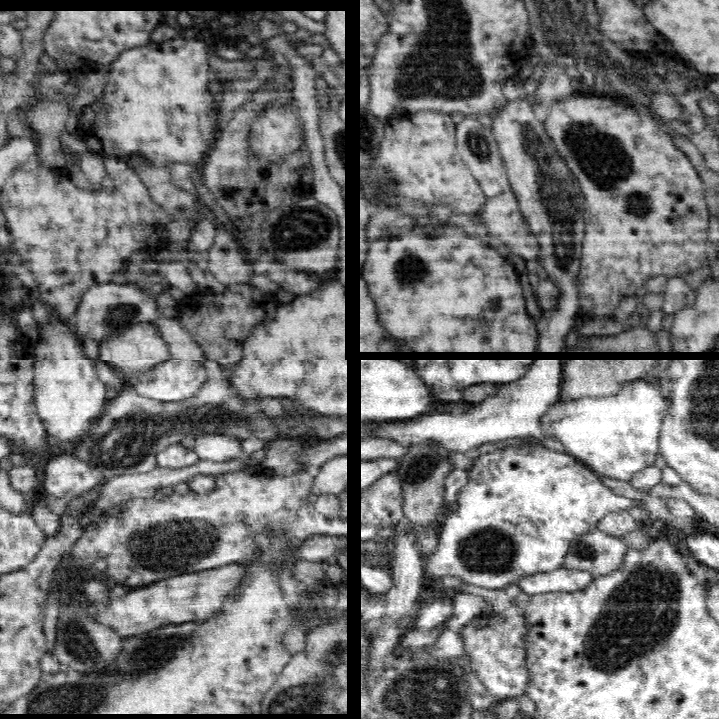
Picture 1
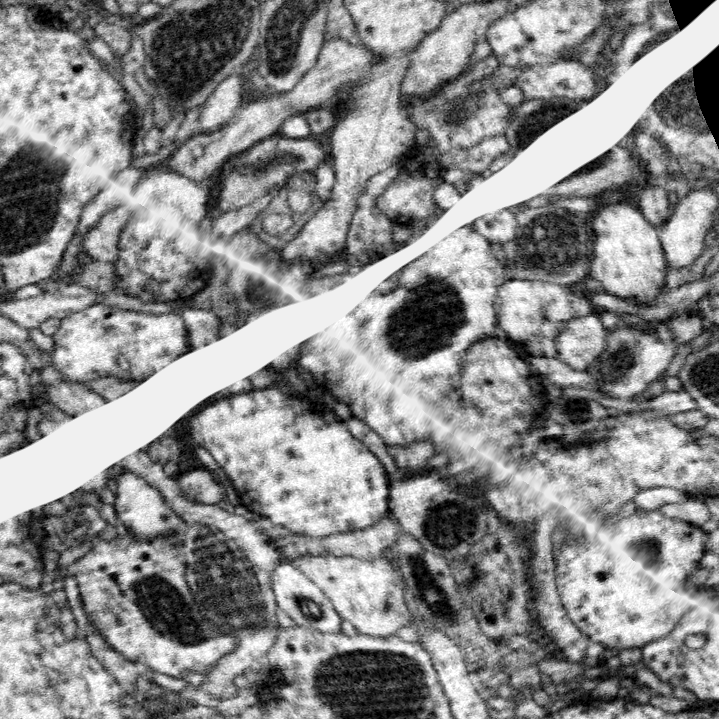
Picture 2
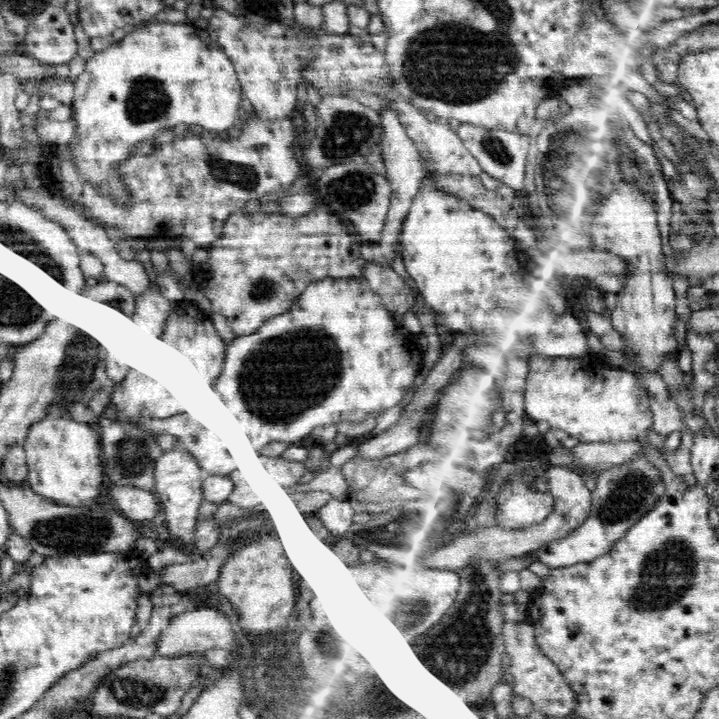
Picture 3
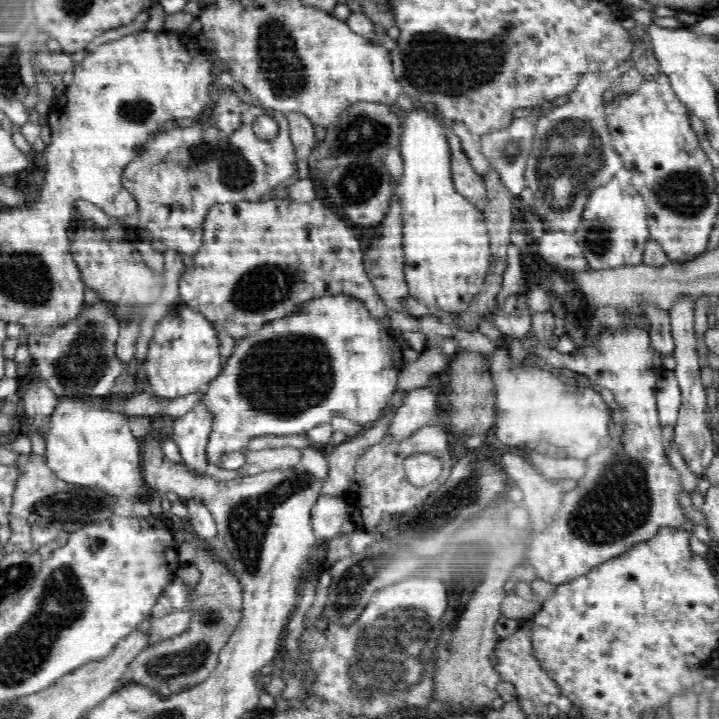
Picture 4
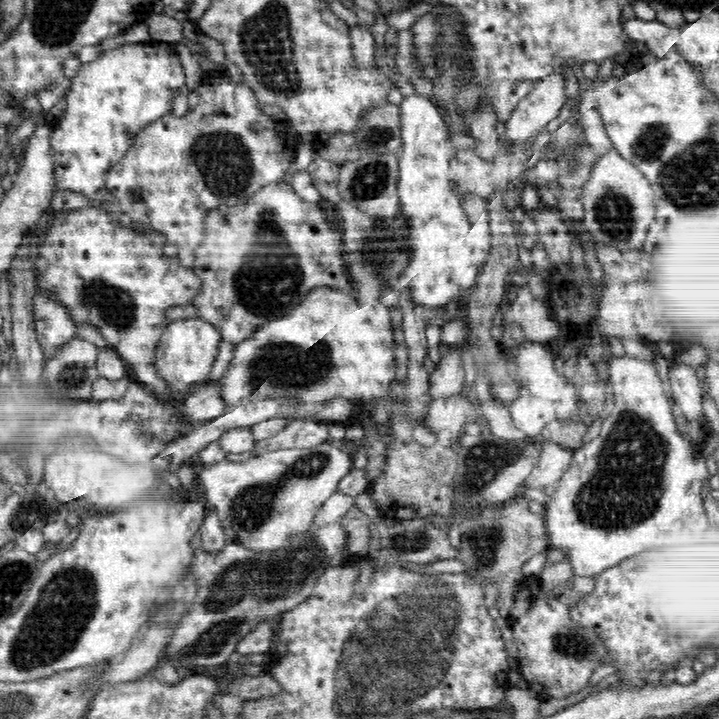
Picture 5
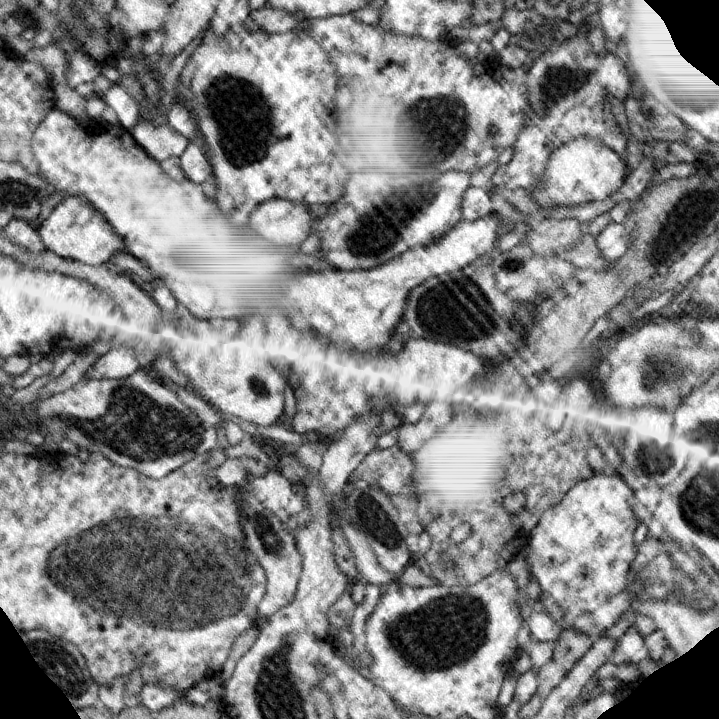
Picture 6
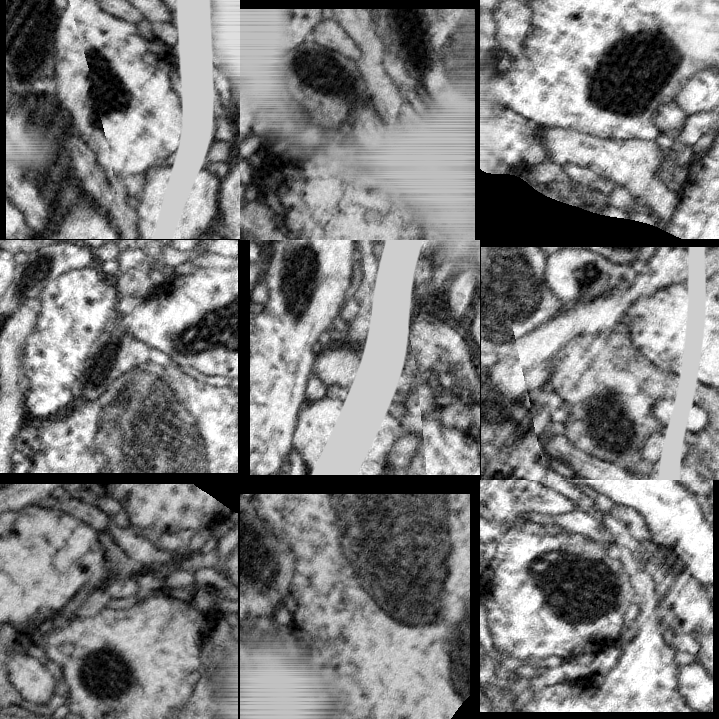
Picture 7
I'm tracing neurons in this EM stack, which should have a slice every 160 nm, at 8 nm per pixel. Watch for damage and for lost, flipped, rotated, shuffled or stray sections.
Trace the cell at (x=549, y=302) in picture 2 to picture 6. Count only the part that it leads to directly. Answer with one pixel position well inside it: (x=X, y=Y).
(x=284, y=223)

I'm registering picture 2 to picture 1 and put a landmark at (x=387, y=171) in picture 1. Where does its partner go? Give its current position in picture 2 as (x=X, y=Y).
(x=401, y=569)

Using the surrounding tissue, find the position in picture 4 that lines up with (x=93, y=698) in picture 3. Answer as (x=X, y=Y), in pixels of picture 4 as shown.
(x=105, y=683)

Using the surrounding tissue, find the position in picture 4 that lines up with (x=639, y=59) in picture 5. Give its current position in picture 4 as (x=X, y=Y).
(x=648, y=52)

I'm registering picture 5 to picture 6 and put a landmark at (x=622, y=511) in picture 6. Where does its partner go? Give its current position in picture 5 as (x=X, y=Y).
(x=644, y=248)

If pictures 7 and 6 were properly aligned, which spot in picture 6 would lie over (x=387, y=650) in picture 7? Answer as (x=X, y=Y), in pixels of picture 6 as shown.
(x=23, y=527)

